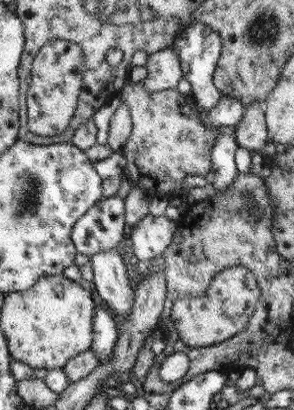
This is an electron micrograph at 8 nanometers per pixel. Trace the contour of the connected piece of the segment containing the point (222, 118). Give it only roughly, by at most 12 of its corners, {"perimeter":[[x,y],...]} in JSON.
{"perimeter":[[222,95],[197,117],[207,128],[234,128],[244,116],[241,99]]}

